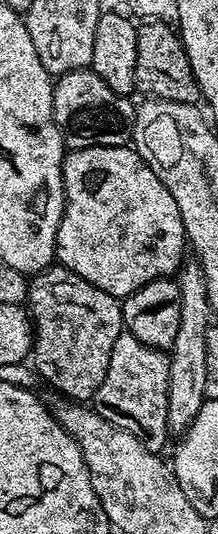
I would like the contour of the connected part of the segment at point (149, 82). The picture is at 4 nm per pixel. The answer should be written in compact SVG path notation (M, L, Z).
M144 22L136 29L138 34L138 57L135 62L136 92L151 99L196 104L201 101L200 87L193 78L188 55L168 22Z

